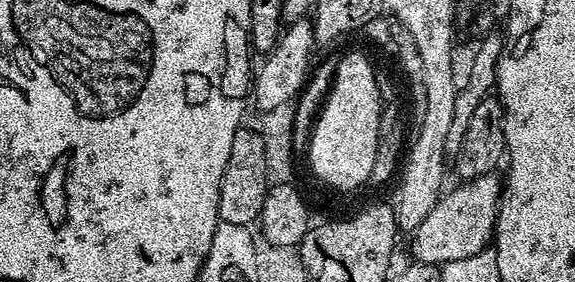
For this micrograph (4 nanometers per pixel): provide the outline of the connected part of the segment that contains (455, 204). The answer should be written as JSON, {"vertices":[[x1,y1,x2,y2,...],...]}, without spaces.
{"vertices":[[497,174,481,175,475,179,459,182,450,192,438,200,438,204,424,217,412,232,410,243,413,258,420,263,441,265,460,261,460,257,472,257,491,246,498,225,498,205,502,198,504,183]]}

